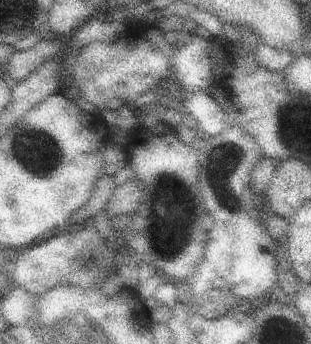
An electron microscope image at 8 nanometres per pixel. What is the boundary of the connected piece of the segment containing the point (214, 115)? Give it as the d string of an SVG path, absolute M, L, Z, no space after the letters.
M207 92L185 96L183 106L179 110L197 122L197 130L201 136L215 136L217 132L225 130L227 126L223 110L211 100Z

